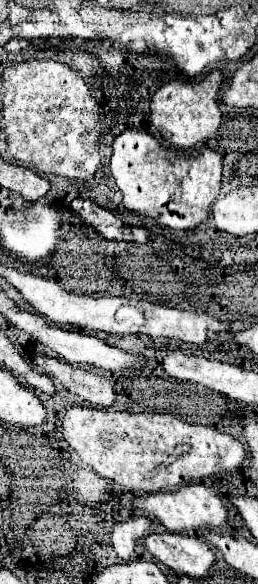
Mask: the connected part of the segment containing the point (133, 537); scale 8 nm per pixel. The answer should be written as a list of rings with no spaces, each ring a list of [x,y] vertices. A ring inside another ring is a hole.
[[[144,516],[131,517],[128,521],[114,524],[110,543],[118,558],[130,561],[136,556],[135,549],[148,525],[150,521]]]

